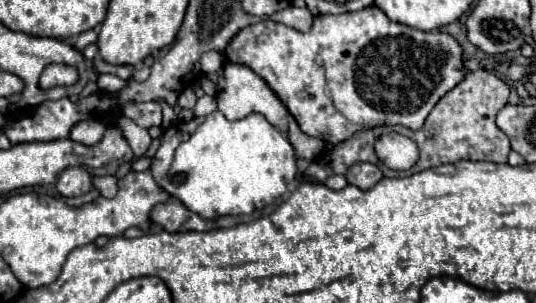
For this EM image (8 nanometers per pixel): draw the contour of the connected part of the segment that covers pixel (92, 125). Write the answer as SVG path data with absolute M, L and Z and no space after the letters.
M89 119L89 121L77 123L77 125L71 129L71 135L69 135L69 137L71 137L73 141L81 143L81 145L91 147L91 145L97 145L97 143L101 141L103 133L105 133L105 125L103 125L101 121L97 121L97 119Z

